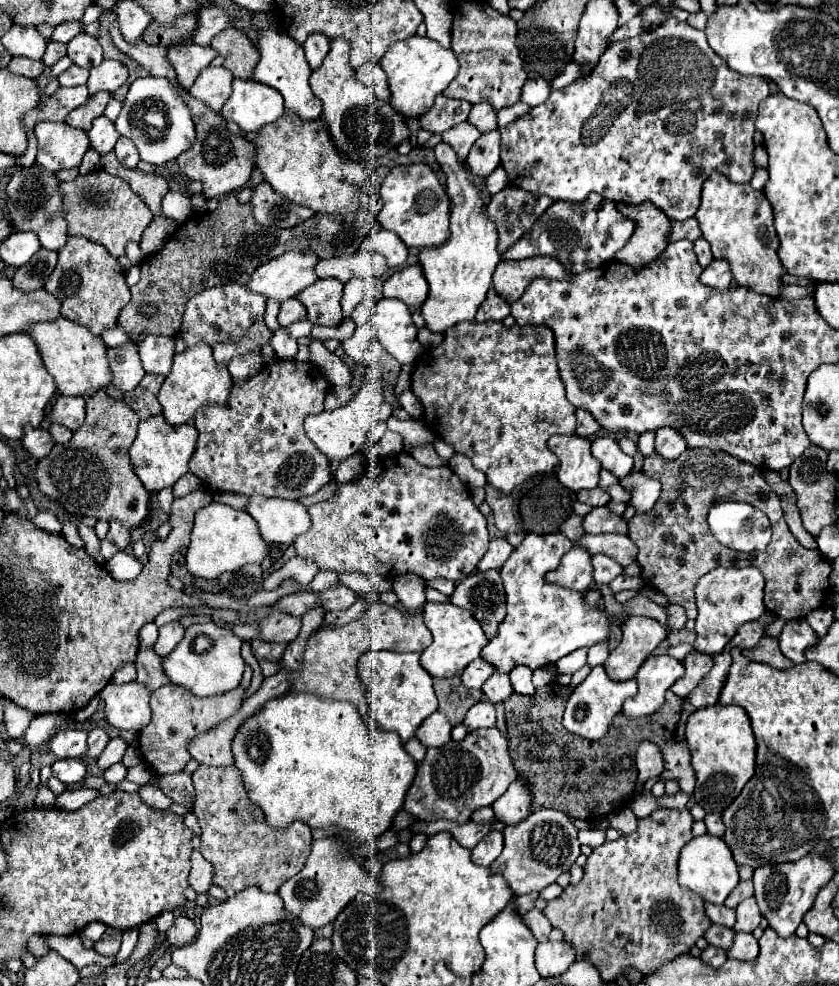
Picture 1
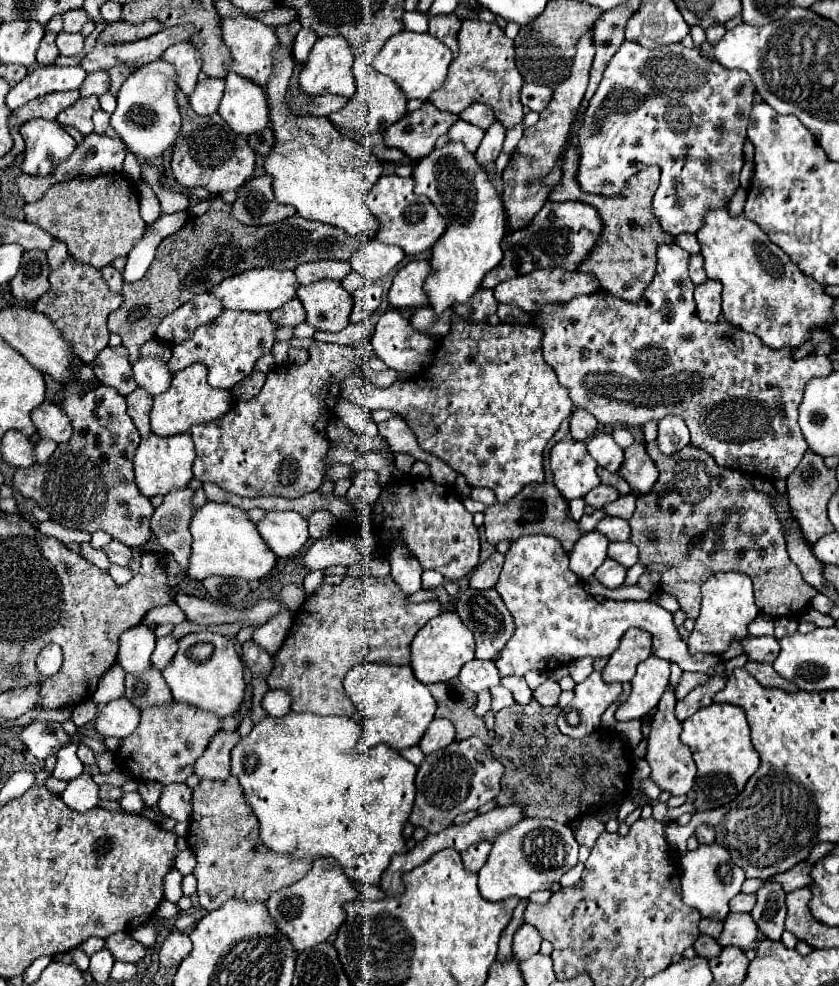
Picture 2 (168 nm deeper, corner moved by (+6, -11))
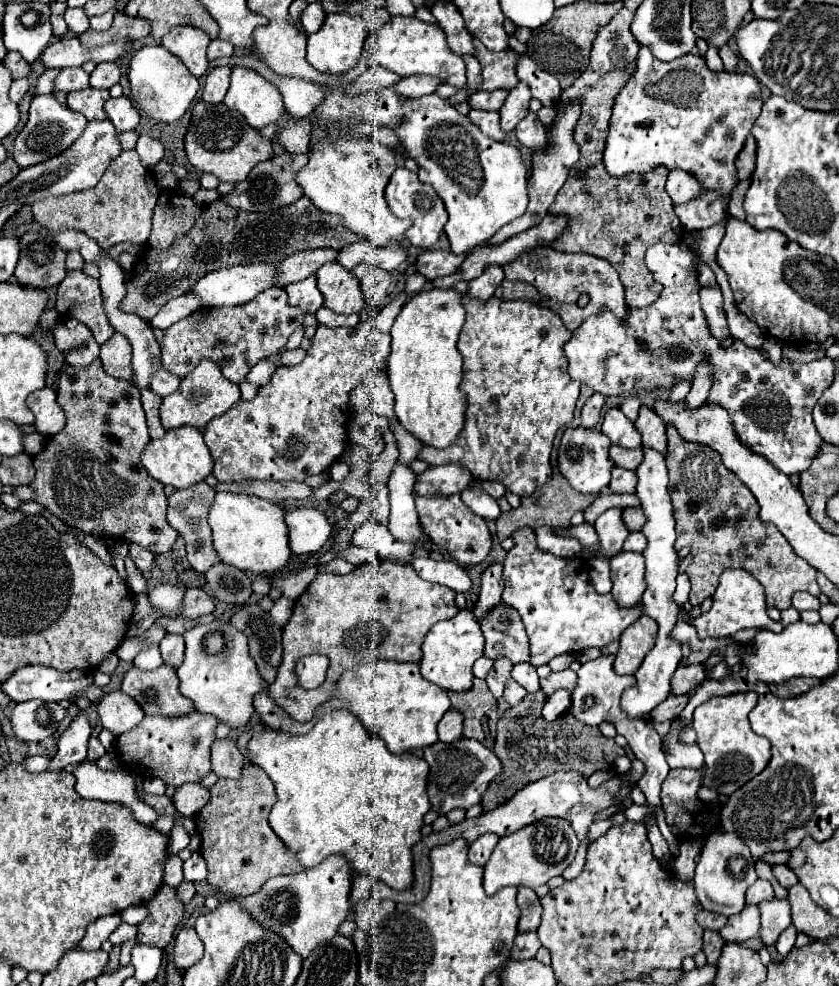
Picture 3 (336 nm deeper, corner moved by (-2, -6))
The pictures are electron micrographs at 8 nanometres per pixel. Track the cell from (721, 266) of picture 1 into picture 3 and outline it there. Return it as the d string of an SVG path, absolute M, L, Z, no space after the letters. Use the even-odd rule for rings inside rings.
M701 287L699 291L701 295L701 309L707 317L707 323L711 327L711 333L723 341L729 337L729 329L727 329L727 317L723 311L723 293L721 287Z

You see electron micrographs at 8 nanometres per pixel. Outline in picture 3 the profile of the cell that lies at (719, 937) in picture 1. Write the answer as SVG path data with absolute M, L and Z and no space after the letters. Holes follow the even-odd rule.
M711 929L705 931L705 937L703 937L703 953L707 955L707 963L715 965L715 961L721 955L723 945L725 945L725 941L723 941L723 937L717 931L711 931Z

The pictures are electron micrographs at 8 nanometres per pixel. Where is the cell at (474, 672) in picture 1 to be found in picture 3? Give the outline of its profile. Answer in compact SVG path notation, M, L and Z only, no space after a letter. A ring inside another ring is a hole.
M481 657L481 659L477 659L475 665L473 665L473 675L475 675L477 679L485 679L487 673L491 671L491 667L493 667L493 659Z

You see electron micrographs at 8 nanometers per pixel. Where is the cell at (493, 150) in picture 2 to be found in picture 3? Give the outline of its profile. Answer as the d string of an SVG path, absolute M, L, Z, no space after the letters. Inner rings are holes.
M519 83L513 91L509 91L503 107L499 109L499 115L501 115L501 127L505 133L513 131L515 125L527 115L529 111L529 89L525 83Z

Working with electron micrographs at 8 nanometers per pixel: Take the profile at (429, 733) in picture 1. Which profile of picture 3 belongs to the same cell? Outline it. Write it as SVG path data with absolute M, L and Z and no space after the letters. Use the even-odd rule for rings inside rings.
M447 711L437 725L437 733L439 733L439 741L443 743L451 743L459 739L463 735L463 717L459 715L459 711Z

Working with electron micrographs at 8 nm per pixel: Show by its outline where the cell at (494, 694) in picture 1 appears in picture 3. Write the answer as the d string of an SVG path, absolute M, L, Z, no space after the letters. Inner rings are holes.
M509 679L509 681L507 681L503 697L505 697L505 701L507 701L511 707L513 707L513 705L517 705L525 695L527 695L527 691L525 691L517 681L513 681L513 679Z

